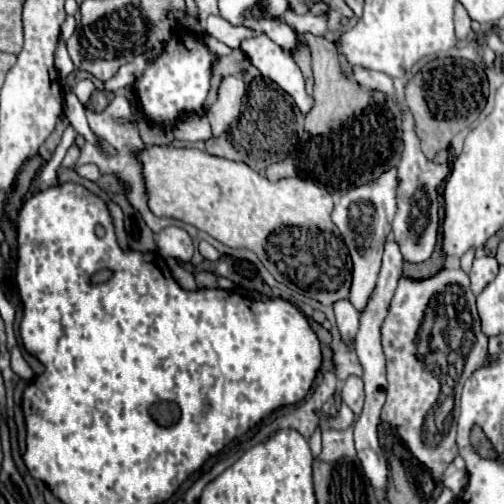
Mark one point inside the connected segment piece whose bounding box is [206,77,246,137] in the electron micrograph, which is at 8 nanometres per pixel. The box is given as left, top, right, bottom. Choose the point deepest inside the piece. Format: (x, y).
(227, 107)

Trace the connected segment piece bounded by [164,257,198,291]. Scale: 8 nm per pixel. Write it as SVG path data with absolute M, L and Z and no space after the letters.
M166 257L164 261L166 261L166 265L170 267L170 271L172 271L174 279L176 279L184 289L188 289L188 291L196 291L196 289L198 289L198 287L196 287L196 283L194 283L194 275L192 275L190 271L186 271L184 267L180 267L176 259Z

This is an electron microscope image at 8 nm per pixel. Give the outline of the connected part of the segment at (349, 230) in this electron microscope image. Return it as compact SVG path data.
M396 169L382 173L378 179L374 179L374 183L348 191L332 211L332 221L340 229L342 239L350 251L352 265L354 265L348 301L360 313L366 309L370 297L374 295L378 273L380 273L380 263L382 263L384 241L390 233L394 213L396 213Z

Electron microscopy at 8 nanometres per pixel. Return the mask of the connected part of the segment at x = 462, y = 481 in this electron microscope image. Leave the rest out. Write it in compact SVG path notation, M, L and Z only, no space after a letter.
M454 471L450 475L442 475L442 483L444 483L444 487L448 487L460 495L466 487L466 471Z

